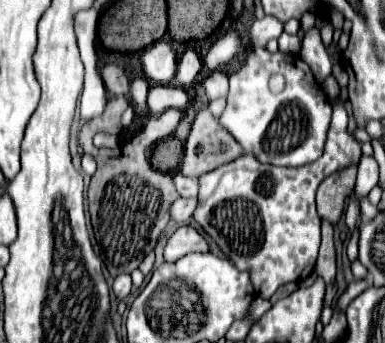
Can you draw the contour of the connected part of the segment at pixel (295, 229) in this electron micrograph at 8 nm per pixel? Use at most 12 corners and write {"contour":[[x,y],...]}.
{"contour":[[343,104],[307,166],[199,178],[195,220],[255,292],[313,274],[317,186],[359,142]]}

